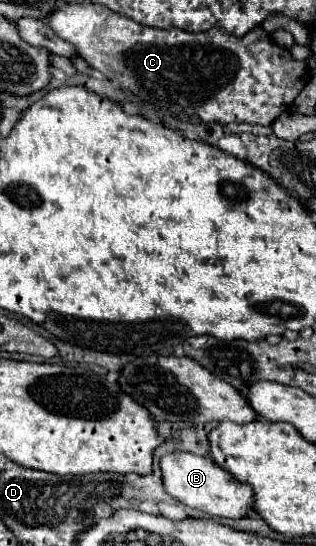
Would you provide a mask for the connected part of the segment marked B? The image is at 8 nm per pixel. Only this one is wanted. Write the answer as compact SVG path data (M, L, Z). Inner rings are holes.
M174 452L162 458L160 462L162 468L162 478L164 478L164 488L170 496L180 500L182 504L202 510L210 516L220 516L220 518L244 518L248 512L252 512L252 486L250 484L240 484L230 472L220 468L212 458L196 456L190 452Z

